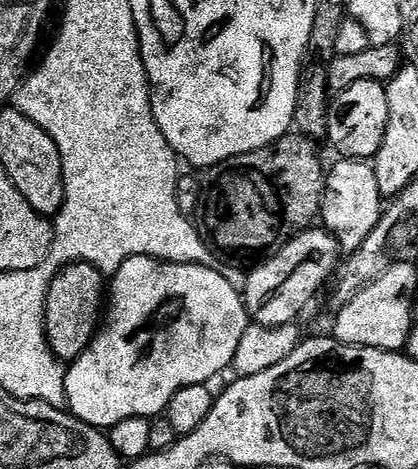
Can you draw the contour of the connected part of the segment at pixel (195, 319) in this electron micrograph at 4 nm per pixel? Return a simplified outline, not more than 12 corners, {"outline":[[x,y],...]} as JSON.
{"outline":[[129,258],[66,369],[100,430],[166,413],[228,371],[240,289],[197,264]]}

